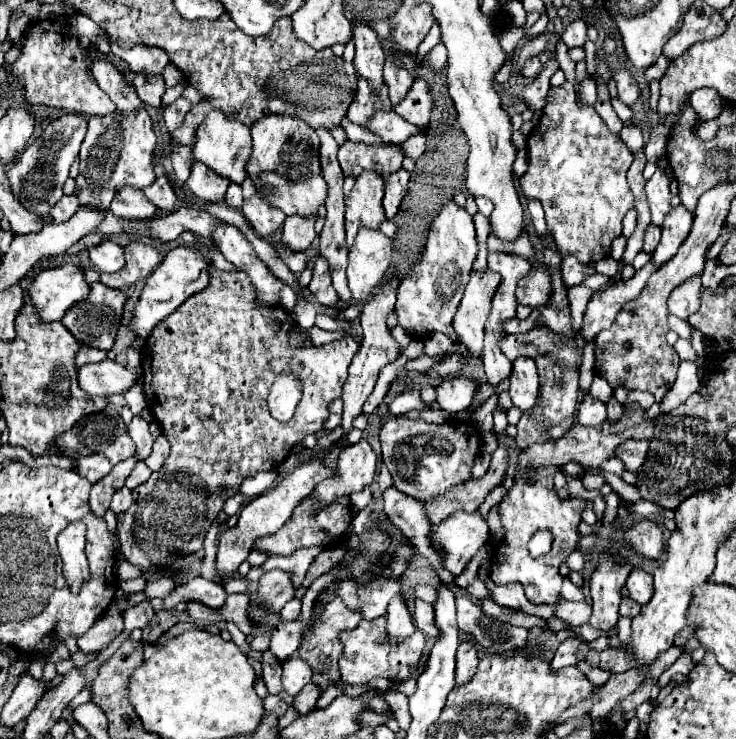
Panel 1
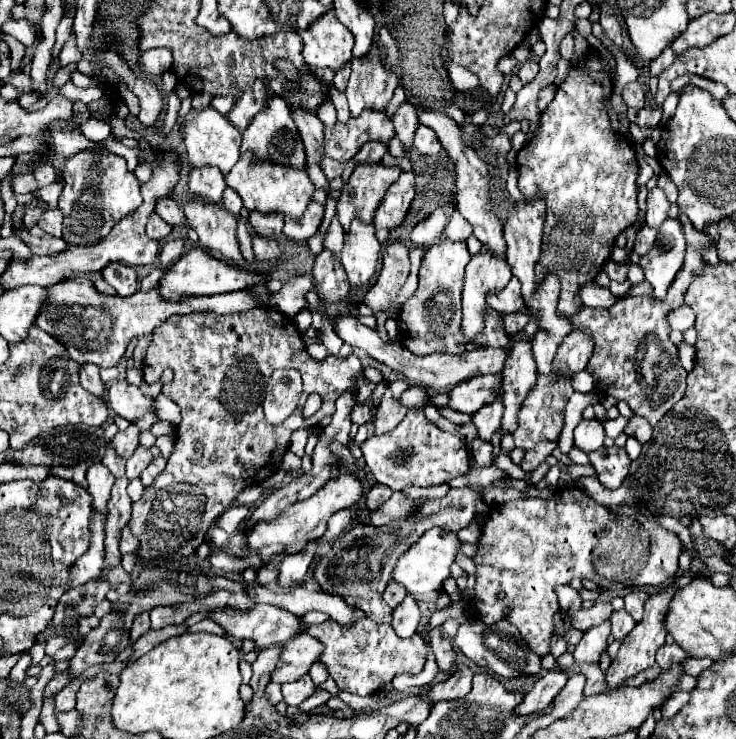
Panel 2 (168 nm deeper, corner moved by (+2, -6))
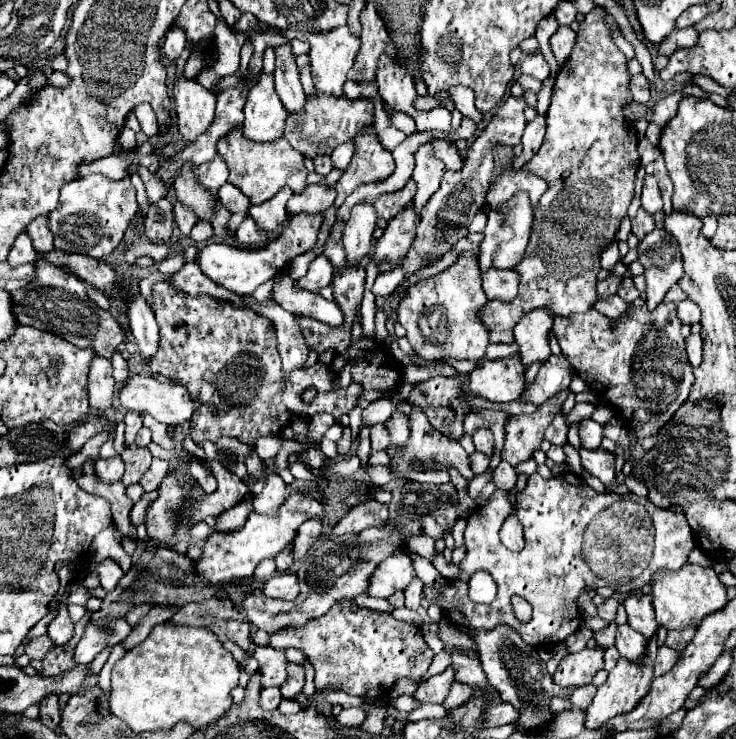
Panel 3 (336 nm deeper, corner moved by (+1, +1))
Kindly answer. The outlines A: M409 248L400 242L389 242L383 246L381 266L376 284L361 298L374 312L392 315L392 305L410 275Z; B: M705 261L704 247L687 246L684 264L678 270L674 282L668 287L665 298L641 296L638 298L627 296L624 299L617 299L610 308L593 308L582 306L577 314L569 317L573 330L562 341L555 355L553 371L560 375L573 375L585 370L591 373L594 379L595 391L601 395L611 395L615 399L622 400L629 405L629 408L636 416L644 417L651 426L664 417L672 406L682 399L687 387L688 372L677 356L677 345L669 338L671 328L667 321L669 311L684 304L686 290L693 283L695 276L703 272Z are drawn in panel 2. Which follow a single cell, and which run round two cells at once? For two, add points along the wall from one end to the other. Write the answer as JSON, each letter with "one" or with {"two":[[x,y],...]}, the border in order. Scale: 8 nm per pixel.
{"A":"one","B":{"two":[[574,329],[585,330],[593,340],[593,351],[585,369]]}}

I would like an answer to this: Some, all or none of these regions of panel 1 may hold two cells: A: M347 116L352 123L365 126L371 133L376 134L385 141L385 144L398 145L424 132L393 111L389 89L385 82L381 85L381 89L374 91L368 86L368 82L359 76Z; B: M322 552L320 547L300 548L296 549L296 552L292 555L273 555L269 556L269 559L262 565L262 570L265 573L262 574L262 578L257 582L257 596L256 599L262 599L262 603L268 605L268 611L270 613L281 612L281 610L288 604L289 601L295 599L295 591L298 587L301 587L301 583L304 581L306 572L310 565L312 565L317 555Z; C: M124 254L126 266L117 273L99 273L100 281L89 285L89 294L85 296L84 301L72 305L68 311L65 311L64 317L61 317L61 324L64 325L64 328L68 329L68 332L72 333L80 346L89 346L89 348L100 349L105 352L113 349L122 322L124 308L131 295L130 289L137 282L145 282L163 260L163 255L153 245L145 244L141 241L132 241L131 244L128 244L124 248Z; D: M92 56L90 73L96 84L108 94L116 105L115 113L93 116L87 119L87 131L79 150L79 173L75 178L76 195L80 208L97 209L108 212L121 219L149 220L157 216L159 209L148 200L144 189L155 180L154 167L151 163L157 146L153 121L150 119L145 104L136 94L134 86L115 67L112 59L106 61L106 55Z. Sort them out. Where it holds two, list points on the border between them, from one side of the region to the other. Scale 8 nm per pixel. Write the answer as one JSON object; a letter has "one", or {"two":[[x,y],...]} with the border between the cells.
{"A":{"two":[[392,110],[378,108],[364,122],[365,125]]},"B":{"two":[[265,572],[272,568],[286,570],[290,574],[296,588]]},"C":{"two":[[99,281],[107,286],[129,291]]},"D":{"two":[[142,190],[124,187],[114,196],[109,205],[109,210]]}}

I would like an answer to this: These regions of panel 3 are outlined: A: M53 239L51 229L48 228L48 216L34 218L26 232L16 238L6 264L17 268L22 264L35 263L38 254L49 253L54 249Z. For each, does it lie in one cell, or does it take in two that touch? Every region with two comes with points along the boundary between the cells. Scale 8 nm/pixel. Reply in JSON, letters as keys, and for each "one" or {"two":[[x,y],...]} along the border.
{"A":{"two":[[26,230],[32,247],[38,253]]}}

